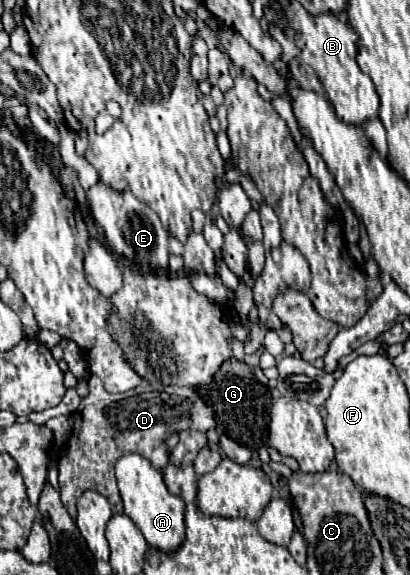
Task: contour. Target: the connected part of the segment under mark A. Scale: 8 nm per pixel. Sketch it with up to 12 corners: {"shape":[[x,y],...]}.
{"shape":[[123,455],[115,475],[147,543],[185,541],[185,501],[169,493],[143,455]]}

